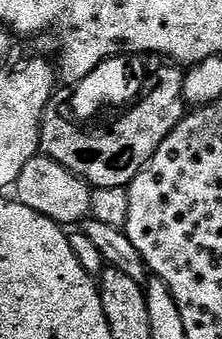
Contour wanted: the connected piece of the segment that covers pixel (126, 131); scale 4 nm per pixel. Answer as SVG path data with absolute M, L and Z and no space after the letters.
M179 66L167 67L171 68L159 68L152 76L150 73L144 79L143 93L138 107L134 108L134 111L130 111L125 118L117 118L103 130L98 131L96 134L99 134L99 140L81 138L81 136L87 136L90 132L86 132L80 127L75 131L75 136L79 136L81 142L75 140L75 136L71 136L71 140L65 140L65 122L67 119L59 113L58 105L48 105L48 108L43 112L43 125L41 126L41 138L39 139L42 155L53 158L53 162L65 166L65 170L69 170L74 176L80 176L84 182L91 185L92 189L127 188L133 182L133 178L137 178L139 171L146 168L147 163L155 157L155 151L161 146L161 142L165 142L167 135L183 121L185 115L185 101L183 98L184 69Z

